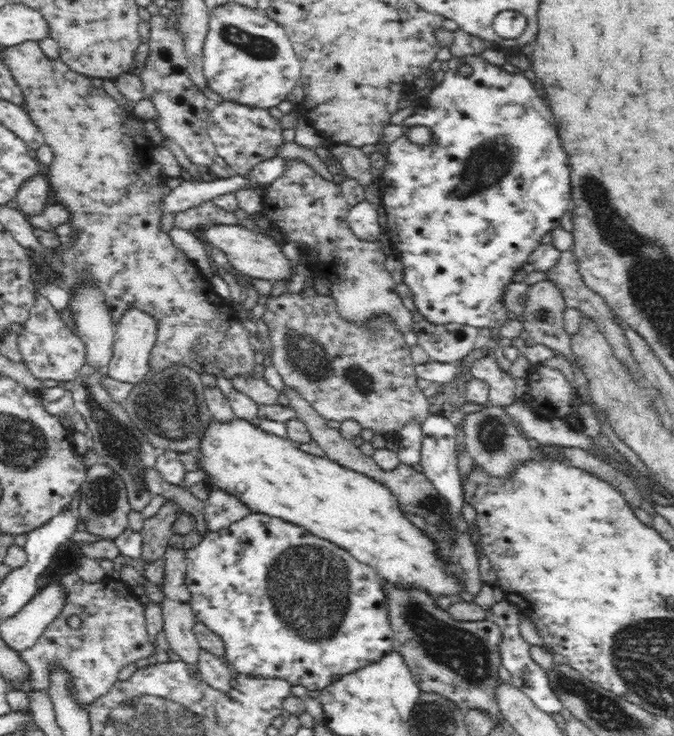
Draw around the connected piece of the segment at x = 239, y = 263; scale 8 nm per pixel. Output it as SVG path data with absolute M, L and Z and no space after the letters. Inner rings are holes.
M211 225L203 232L207 242L218 250L226 253L228 268L239 277L252 277L262 280L290 280L293 274L293 266L290 259L284 255L282 246L268 235L263 235L241 225Z

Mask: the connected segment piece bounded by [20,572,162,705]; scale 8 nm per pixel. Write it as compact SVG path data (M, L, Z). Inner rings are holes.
M71 572L56 580L58 585L64 587L65 606L60 616L56 616L49 625L49 629L44 631L42 636L26 650L20 652L21 659L28 665L28 684L32 690L46 692L50 671L48 669L54 665L60 665L69 676L72 677L72 693L78 702L89 705L96 702L110 692L111 686L118 681L118 672L126 668L126 664L138 664L138 660L146 660L148 656L154 656L155 652L162 650L158 644L154 644L154 636L150 636L150 628L146 627L146 608L142 607L142 600L134 595L134 587L126 586L122 579L102 578L95 583L87 583L80 579L76 573ZM86 606L97 606L95 615L87 615ZM68 617L80 617L80 626L72 628L68 625Z

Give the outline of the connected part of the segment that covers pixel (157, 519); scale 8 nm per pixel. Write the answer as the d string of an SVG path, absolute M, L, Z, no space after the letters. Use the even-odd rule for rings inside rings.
M173 501L166 502L160 512L144 522L139 534L142 536L140 559L144 565L162 559L168 548L168 541L173 535L173 525L182 512Z

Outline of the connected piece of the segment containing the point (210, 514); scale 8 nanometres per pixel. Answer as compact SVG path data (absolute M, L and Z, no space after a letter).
M212 489L205 502L204 520L208 532L228 527L252 513L238 498L224 490Z

